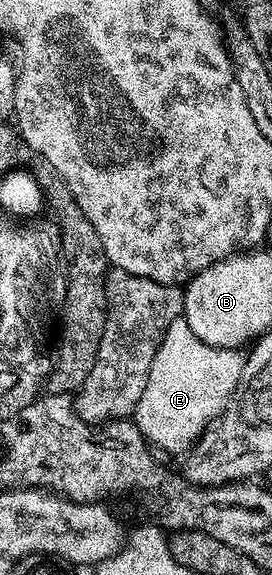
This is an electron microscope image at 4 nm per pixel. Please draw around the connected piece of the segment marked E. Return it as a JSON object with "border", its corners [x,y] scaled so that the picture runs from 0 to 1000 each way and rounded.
{"border":[[[680,551],[632,558],[618,579],[603,579],[603,593],[588,593],[588,607],[574,607],[574,621],[559,621],[544,670],[529,670],[529,683],[515,683],[485,732],[540,772],[610,784],[695,786],[743,762],[743,751],[827,715],[901,633],[886,609],[783,603],[735,593]]]}

